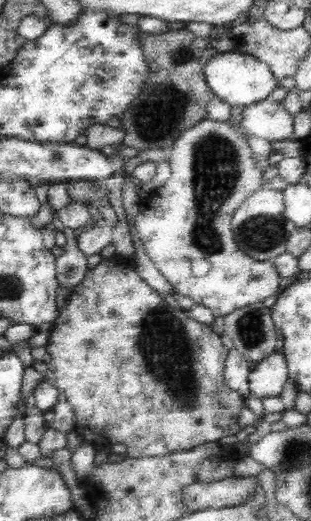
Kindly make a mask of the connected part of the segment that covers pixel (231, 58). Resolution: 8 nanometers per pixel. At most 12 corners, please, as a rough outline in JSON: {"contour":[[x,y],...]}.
{"contour":[[240,51],[205,66],[210,92],[230,107],[266,100],[270,67]]}

